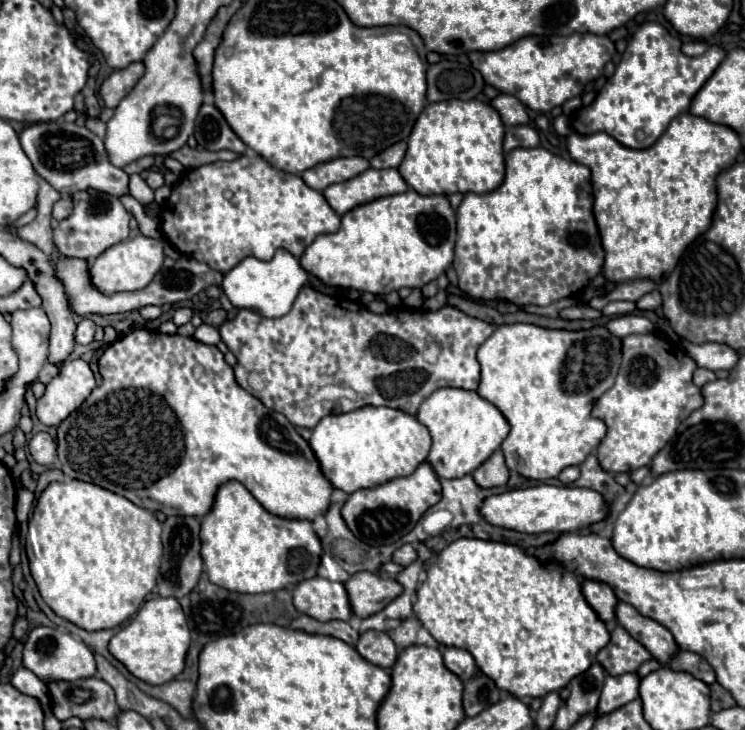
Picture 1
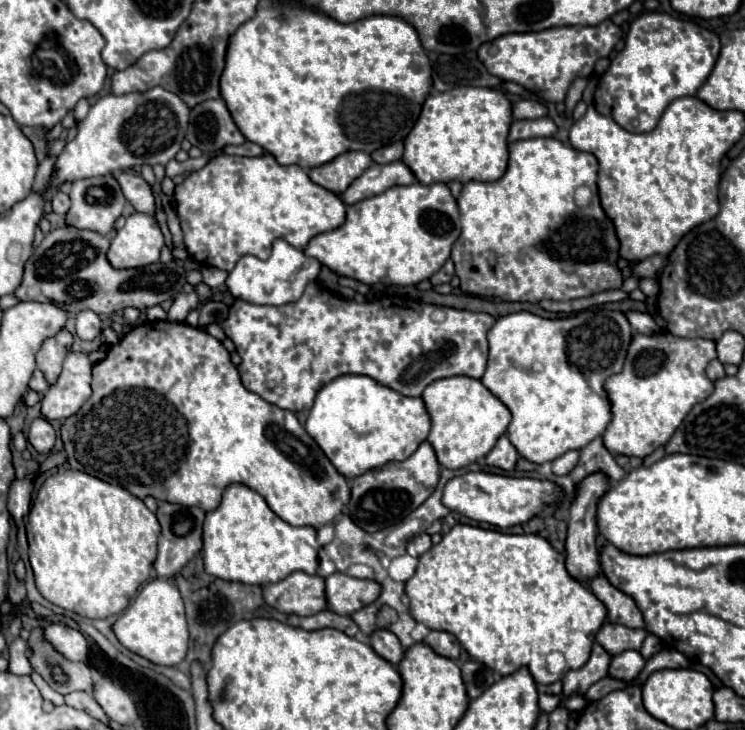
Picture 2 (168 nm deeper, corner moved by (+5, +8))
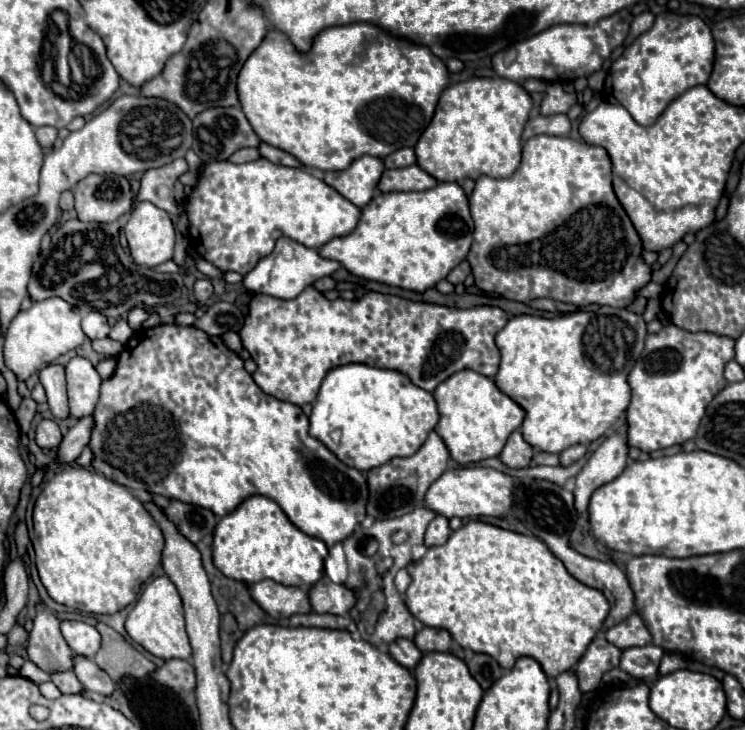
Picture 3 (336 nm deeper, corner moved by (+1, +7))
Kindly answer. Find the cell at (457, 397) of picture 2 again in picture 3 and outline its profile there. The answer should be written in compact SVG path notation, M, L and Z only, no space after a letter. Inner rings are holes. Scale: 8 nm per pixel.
M461 370L453 374L435 388L433 396L441 414L435 432L443 436L443 442L447 444L451 458L459 464L499 456L509 434L517 430L525 418L525 410L507 394L503 394L495 386L493 378L473 370Z

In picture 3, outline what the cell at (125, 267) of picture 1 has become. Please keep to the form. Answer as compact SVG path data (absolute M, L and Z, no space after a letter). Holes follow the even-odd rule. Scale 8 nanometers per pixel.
M137 202L125 226L131 258L139 266L157 266L173 258L175 228L171 216L151 202Z

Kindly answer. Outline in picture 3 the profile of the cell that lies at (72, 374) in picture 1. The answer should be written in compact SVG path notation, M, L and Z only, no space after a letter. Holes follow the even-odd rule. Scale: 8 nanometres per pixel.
M71 358L65 366L67 376L67 394L69 394L69 408L73 418L91 416L97 402L99 402L99 388L101 376L97 374L95 366L87 358Z

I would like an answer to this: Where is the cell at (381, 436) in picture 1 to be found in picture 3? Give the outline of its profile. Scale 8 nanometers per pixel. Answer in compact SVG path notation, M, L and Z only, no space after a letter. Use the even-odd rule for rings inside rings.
M343 364L331 368L323 378L309 416L309 434L321 440L343 464L365 472L387 464L391 458L413 456L437 420L433 394L415 386L403 372L369 364ZM333 430L341 430L339 442L331 440Z

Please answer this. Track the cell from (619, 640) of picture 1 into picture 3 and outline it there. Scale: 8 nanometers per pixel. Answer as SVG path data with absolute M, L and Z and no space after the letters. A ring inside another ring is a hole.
M633 612L621 624L609 628L605 632L605 638L621 650L631 648L631 646L645 646L651 642L651 634L649 634L645 622L641 620L641 616L637 612Z

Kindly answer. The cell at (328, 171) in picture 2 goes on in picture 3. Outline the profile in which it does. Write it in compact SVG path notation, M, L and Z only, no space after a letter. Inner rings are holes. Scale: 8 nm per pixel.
M361 156L343 172L325 172L323 180L347 200L351 200L355 206L363 208L377 192L377 184L383 172L385 164L381 158Z

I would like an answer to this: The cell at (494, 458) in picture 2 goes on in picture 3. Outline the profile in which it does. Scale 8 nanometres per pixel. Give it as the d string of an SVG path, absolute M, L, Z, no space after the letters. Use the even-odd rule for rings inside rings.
M515 430L511 434L511 438L507 440L507 444L505 444L503 452L499 454L499 458L509 468L525 468L525 466L529 466L529 462L533 458L533 452L535 452L533 446L523 440L521 430Z

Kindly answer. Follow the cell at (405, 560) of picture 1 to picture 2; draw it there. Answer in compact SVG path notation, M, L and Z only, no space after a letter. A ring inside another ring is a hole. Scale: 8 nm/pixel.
M419 533L419 535L415 535L415 537L411 537L411 539L407 541L405 551L407 551L411 557L419 557L419 555L423 555L425 551L429 551L429 547L431 547L431 537L429 537L427 533Z

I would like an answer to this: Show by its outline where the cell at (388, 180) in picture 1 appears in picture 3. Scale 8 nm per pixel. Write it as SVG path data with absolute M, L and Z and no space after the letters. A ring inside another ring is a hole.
M413 164L407 168L395 168L387 170L381 176L379 190L381 192L393 192L393 190L429 190L437 184L437 180L427 174L421 166Z

